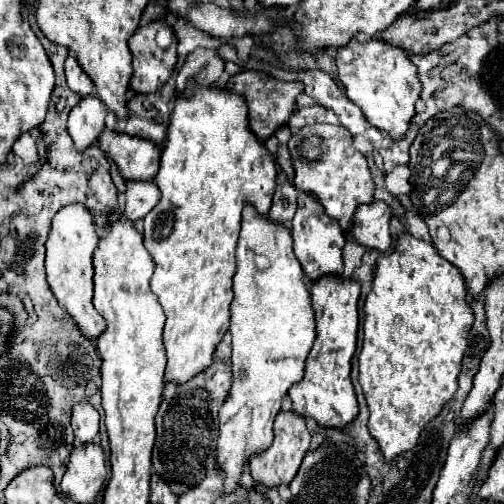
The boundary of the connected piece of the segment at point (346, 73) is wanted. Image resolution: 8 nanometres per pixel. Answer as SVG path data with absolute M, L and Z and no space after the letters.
M351 40L347 46L337 50L335 62L347 98L363 110L369 124L393 140L401 140L409 130L411 118L415 116L415 102L421 94L417 68L409 60L407 52L385 44L383 40L371 40L367 44Z

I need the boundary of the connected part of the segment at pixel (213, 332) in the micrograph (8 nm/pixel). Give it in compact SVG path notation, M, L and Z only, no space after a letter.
M191 86L189 96L187 98L177 98L173 114L171 114L171 124L167 130L167 146L161 154L161 166L159 172L155 176L155 184L161 190L161 200L159 204L145 216L145 248L151 252L151 256L155 258L155 274L151 278L151 292L159 298L161 308L167 316L165 320L165 332L163 332L163 344L167 350L167 370L165 370L165 384L175 382L175 384L183 384L189 382L193 376L197 376L199 372L203 372L205 368L211 366L213 360L213 352L217 348L217 344L223 340L227 328L229 328L229 306L233 302L233 288L231 288L231 278L235 274L235 246L237 246L239 233L241 229L241 210L245 206L245 202L253 204L257 208L257 212L267 214L271 208L271 198L277 186L277 164L273 162L273 156L269 154L269 150L257 140L257 136L253 132L249 132L249 120L247 120L247 106L245 100L241 96L237 96L235 92L227 92L221 90L219 86L211 86L211 88L199 88L199 86Z

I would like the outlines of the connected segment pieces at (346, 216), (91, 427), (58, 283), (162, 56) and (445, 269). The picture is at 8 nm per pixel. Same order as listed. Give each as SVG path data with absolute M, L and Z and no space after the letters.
M313 124L293 132L289 140L289 152L295 168L295 190L313 194L325 208L327 216L339 220L343 230L349 228L353 212L359 204L373 202L375 186L367 168L367 160L361 152L351 148L351 134L341 124Z
M79 402L71 410L71 426L75 438L81 442L93 442L99 434L99 412L89 402Z
M69 204L61 208L51 226L51 234L47 240L47 282L51 292L55 294L61 308L71 316L73 324L83 332L85 338L91 342L97 340L97 336L105 330L105 320L101 320L101 314L93 308L93 252L97 248L99 236L93 226L93 218L89 210L81 204Z
M149 22L147 26L139 26L129 38L129 50L133 56L133 76L129 84L137 94L159 90L177 64L175 44L161 48L155 40L157 30L161 28L165 28L165 22Z
M399 234L393 252L377 258L373 286L363 310L365 336L359 354L359 384L371 412L367 428L379 442L383 456L393 460L417 444L419 432L425 424L453 398L457 376L461 372L461 358L467 350L465 336L473 326L473 312L467 304L467 290L461 272L439 256L431 242L413 238L411 234Z

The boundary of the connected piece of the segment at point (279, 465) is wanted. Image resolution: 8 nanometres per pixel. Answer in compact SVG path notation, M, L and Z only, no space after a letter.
M279 412L275 418L275 424L273 424L273 432L275 432L275 440L273 440L271 448L265 450L261 456L255 456L249 462L255 484L261 484L265 488L289 484L295 478L295 474L301 466L301 460L309 450L309 442L311 442L311 432L307 430L305 420L295 412Z

